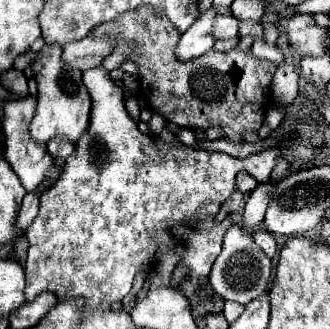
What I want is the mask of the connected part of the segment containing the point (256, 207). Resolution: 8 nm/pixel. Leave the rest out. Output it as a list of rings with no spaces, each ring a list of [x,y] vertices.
[[[268,180],[266,184],[258,184],[254,188],[254,192],[250,194],[250,198],[248,198],[246,206],[244,206],[244,222],[242,222],[242,226],[248,228],[250,232],[254,232],[254,228],[262,224],[264,212],[268,208],[272,192],[274,192],[274,182]]]

